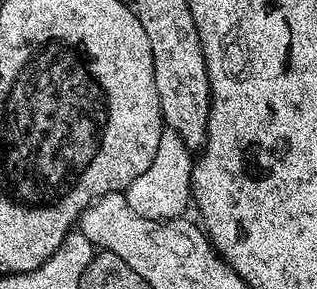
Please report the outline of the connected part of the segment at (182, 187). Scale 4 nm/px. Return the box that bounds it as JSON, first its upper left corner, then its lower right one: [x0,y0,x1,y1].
[125,128,193,221]

